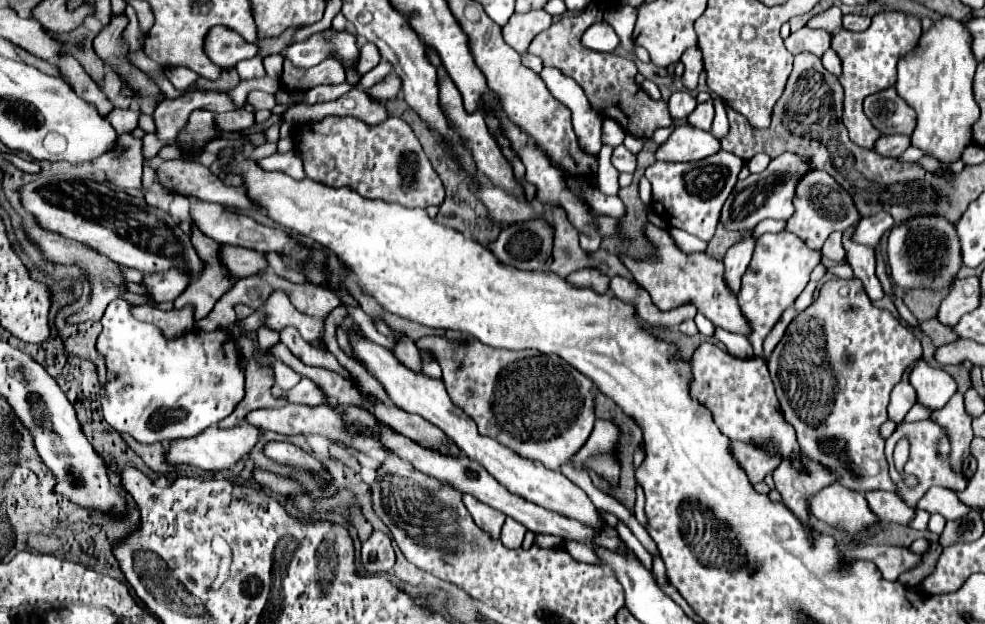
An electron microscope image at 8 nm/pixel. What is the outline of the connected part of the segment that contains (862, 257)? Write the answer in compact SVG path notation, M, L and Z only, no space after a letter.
M849 227L843 233L843 249L847 253L847 263L853 267L855 275L863 281L863 287L865 287L869 299L879 301L883 297L883 289L875 275L875 251L873 251L873 247L853 241L853 231L855 231L855 227Z

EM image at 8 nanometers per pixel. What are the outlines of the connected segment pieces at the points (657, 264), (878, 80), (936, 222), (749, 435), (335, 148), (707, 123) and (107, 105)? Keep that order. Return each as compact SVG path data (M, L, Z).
M651 223L645 225L643 233L651 241L651 245L655 247L655 255L651 259L637 261L637 259L627 257L627 255L621 253L619 259L631 271L633 279L643 289L647 289L647 293L651 295L653 303L659 309L669 311L669 309L679 307L683 303L695 303L699 313L703 313L717 327L727 329L731 333L741 333L741 335L751 333L751 325L749 325L749 321L745 319L745 315L741 313L741 309L737 305L737 295L725 283L725 277L723 277L725 265L723 265L723 261L717 261L707 253L685 253L685 251L681 251L667 231L663 231L663 229L659 229Z
M829 7L827 11L813 17L809 27L823 27L825 31L831 31L831 49L839 55L843 63L843 73L839 75L839 83L845 89L843 99L843 123L849 131L849 139L863 147L863 149L875 149L875 141L881 137L881 131L869 123L869 119L863 113L863 99L867 95L885 91L895 85L897 81L897 59L903 57L903 53L911 51L911 47L917 43L921 35L921 19L917 15L901 13L901 11L883 11L873 15L871 27L863 33L851 33L845 27L841 27L841 11L839 7Z
M913 219L911 223L897 225L889 235L887 245L891 279L903 289L943 289L951 287L955 273L961 267L959 239L955 225L945 223L945 219Z
M703 343L693 359L691 359L691 369L693 369L693 389L691 393L713 413L713 419L717 423L717 427L731 437L731 441L743 441L747 439L747 443L767 443L773 441L775 447L779 447L779 451L783 451L783 459L787 455L791 455L795 459L795 467L799 467L799 445L795 439L795 431L793 427L783 419L781 409L779 409L779 401L775 397L775 387L773 381L769 377L767 371L767 363L759 357L749 357L749 359L739 359L729 355L727 351L721 351L717 345L713 343Z
M389 117L387 123L379 127L367 127L359 119L323 119L323 123L309 123L307 127L293 129L295 147L301 151L305 161L305 173L309 179L329 185L329 187L349 187L365 199L383 199L389 203L399 203L403 207L429 207L443 203L443 183L435 169L431 167L421 143L417 141L411 127L397 117Z
M709 99L707 103L699 103L697 109L687 117L687 123L695 129L703 129L703 131L711 131L711 123L713 123L713 101Z
M65 55L63 59L59 59L57 67L63 73L63 77L67 79L67 83L73 87L73 91L77 95L81 95L85 101L93 103L97 107L99 115L107 117L113 111L113 103L105 97L101 87L87 75L87 71L81 67L79 61L75 61L71 55Z

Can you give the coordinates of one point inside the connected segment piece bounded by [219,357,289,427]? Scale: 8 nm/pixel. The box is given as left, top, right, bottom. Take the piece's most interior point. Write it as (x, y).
(260, 378)

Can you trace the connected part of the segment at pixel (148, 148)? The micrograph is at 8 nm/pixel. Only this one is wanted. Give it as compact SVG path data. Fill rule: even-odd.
M147 133L147 135L143 137L143 151L145 151L145 157L157 157L157 153L161 151L161 147L165 147L165 145L169 144L176 146L176 139L161 141L161 139L157 139L155 135Z

